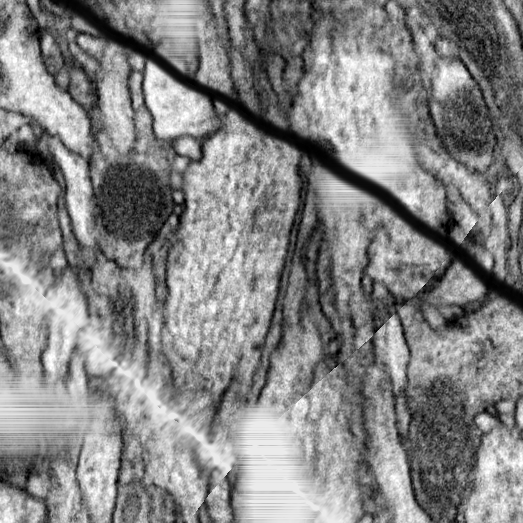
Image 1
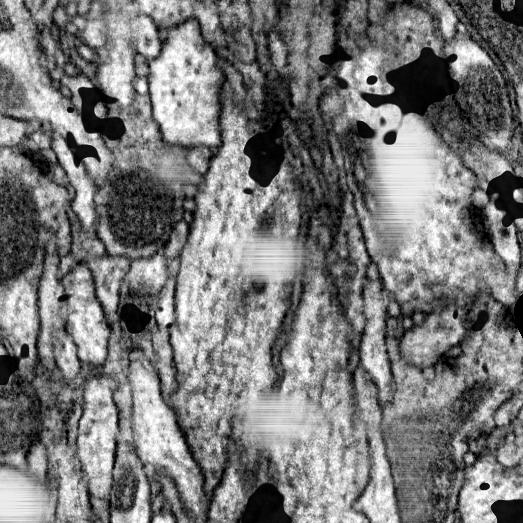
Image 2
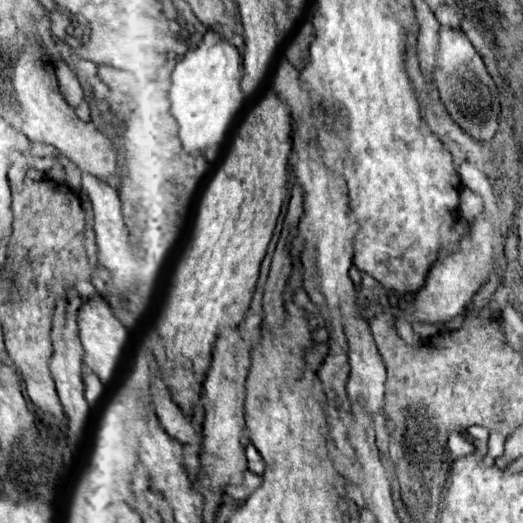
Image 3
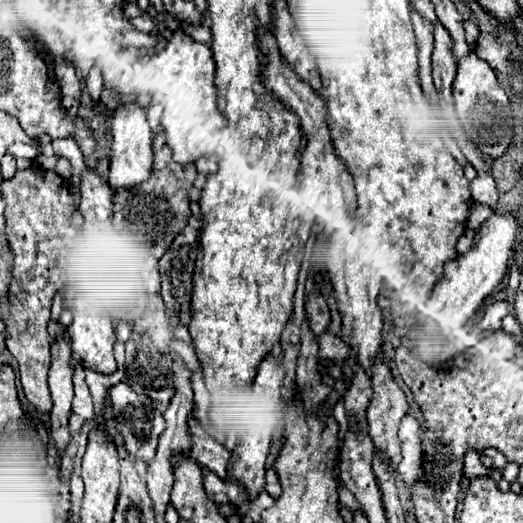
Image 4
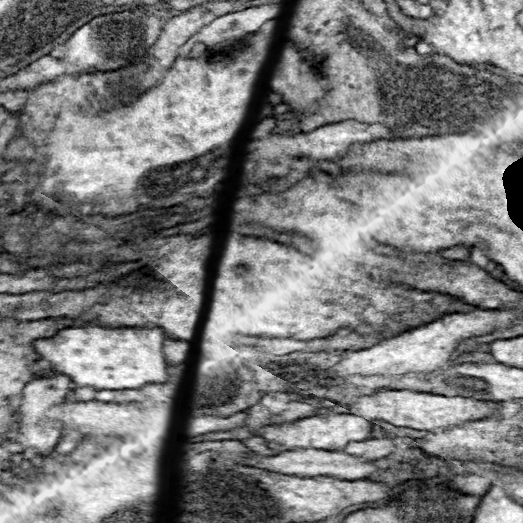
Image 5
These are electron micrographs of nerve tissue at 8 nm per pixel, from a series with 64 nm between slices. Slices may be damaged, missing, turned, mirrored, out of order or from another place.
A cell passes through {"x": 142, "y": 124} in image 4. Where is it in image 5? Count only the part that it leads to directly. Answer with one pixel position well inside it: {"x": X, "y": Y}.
{"x": 93, "y": 417}

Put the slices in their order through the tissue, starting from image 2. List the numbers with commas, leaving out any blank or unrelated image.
2, 5, 1, 3, 4

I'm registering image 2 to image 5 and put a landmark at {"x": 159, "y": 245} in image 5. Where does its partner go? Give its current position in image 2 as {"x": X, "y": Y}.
{"x": 292, "y": 151}

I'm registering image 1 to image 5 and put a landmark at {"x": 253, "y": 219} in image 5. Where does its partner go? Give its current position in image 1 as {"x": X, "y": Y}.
{"x": 296, "y": 283}

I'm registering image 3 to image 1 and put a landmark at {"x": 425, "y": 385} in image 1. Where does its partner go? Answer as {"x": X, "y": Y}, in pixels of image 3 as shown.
{"x": 402, "y": 405}

